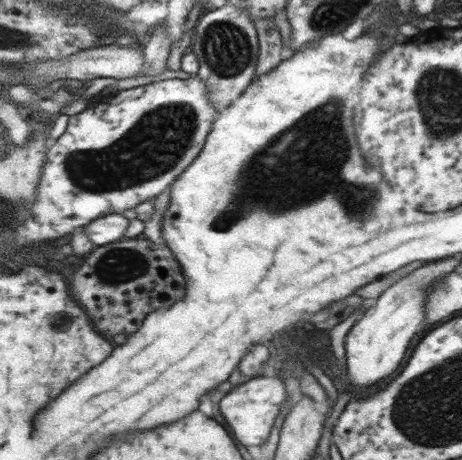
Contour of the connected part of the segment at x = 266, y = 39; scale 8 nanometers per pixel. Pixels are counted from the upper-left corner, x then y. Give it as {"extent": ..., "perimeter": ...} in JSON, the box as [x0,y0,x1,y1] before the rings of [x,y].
{"extent":[254,18,283,78],"perimeter":[[[273,18],[259,19],[254,22],[254,25],[257,27],[258,44],[260,45],[258,67],[254,75],[256,78],[280,64],[283,45],[279,27]]]}

